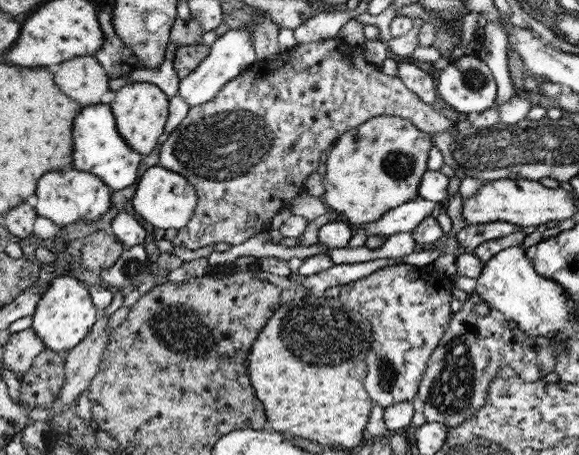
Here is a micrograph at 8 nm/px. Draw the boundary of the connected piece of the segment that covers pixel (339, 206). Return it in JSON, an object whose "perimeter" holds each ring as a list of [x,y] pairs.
{"perimeter":[[[377,116],[361,124],[361,127],[345,132],[333,144],[326,161],[325,176],[322,176],[325,193],[321,199],[330,210],[343,214],[347,222],[375,222],[387,210],[397,208],[418,196],[422,177],[428,172],[427,159],[433,146],[432,136],[419,130],[411,121],[399,116]]]}

